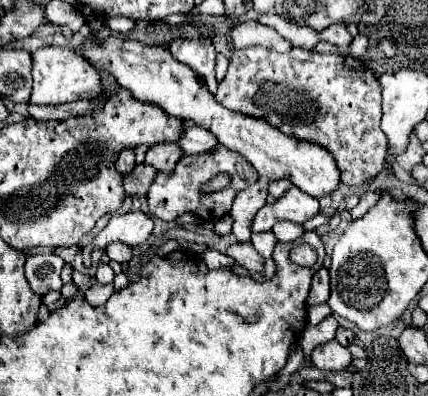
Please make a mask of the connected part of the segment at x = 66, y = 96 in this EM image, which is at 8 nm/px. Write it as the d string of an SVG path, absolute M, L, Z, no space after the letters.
M40 48L32 54L34 66L34 88L32 88L32 104L64 104L74 100L92 100L102 94L102 78L100 74L76 52L66 48Z

